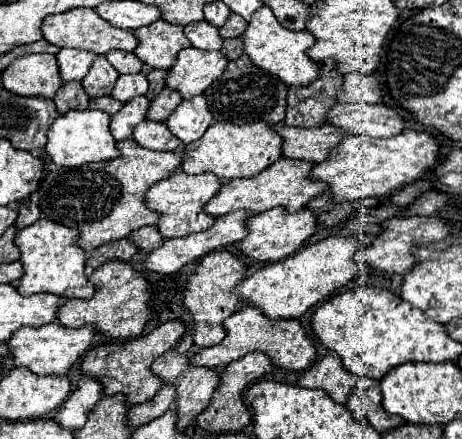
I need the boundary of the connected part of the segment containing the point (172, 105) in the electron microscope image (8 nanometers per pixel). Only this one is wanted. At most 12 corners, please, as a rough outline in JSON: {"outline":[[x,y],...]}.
{"outline":[[163,88],[147,118],[165,122],[183,102],[177,90]]}

